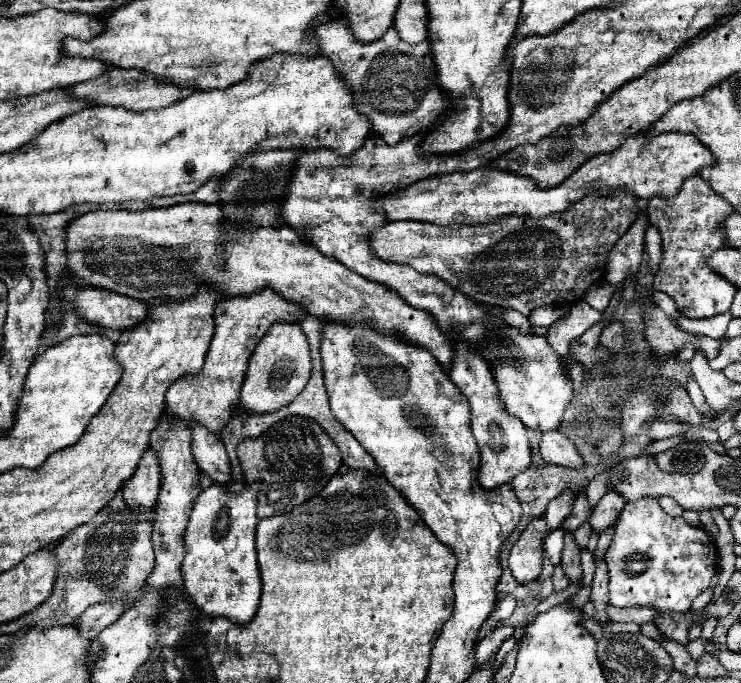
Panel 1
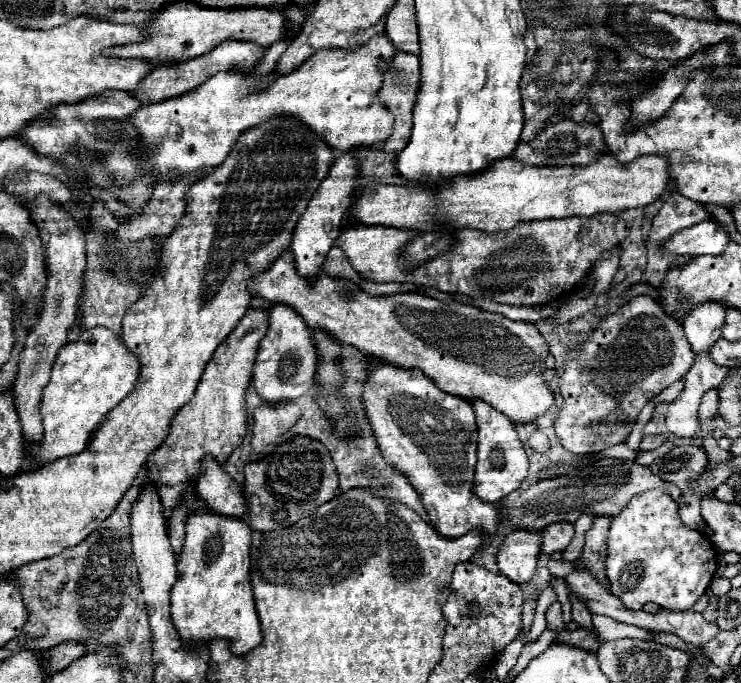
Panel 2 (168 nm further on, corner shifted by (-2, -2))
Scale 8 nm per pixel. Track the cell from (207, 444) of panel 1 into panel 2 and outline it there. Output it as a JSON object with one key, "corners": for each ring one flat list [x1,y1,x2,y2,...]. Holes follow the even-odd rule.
{"corners":[[213,458,201,462,201,474,197,478,197,496,205,508,219,516,241,518,247,512,245,496,233,478,215,464]]}

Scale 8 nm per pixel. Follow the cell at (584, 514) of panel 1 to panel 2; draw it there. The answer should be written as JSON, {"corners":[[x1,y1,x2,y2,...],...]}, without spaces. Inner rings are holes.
{"corners":[[551,524,543,530,543,542,541,542,541,554,553,554,567,548,569,540,573,538,573,524]]}

